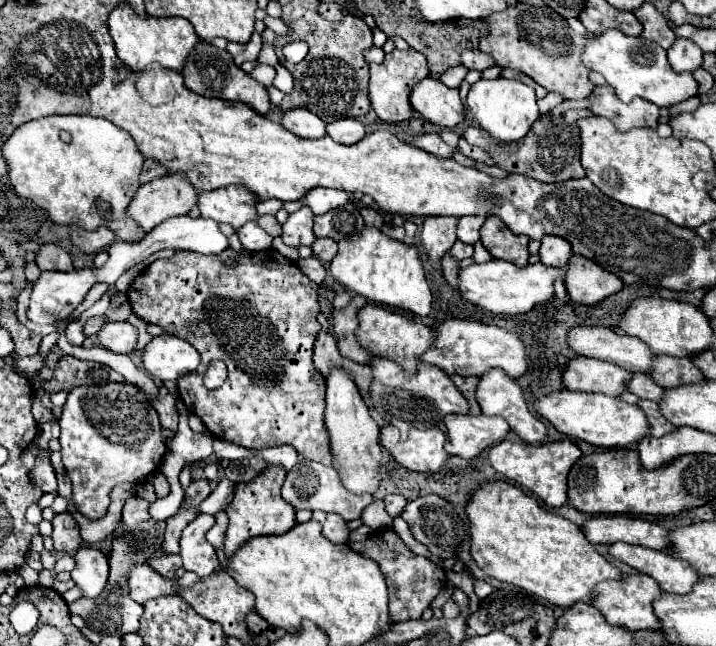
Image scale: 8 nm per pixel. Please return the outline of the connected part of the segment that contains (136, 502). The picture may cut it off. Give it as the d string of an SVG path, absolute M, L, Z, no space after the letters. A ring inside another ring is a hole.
M132 495L126 503L124 503L124 509L122 509L122 521L128 529L132 529L134 525L138 525L140 521L146 521L150 519L150 513L148 513L148 501Z

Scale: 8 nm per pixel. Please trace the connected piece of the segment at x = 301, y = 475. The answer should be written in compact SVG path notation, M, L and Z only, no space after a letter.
M300 459L298 465L288 471L284 487L282 487L282 497L294 507L294 509L310 509L310 511L326 511L326 513L338 513L344 521L352 521L352 519L360 519L360 513L366 505L372 503L372 495L352 495L350 491L346 491L340 483L338 473L332 467L326 465L318 465L314 461L306 461Z

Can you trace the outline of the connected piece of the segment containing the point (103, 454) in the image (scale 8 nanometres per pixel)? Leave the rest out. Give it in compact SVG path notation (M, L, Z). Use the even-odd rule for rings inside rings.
M106 383L102 387L74 387L68 393L68 401L58 419L62 429L60 445L62 445L62 461L68 477L72 479L72 503L88 519L102 519L106 515L110 503L110 491L114 485L130 481L142 483L146 475L150 475L158 461L166 453L166 443L160 435L162 427L158 421L158 413L152 407L150 399L136 389L132 383Z

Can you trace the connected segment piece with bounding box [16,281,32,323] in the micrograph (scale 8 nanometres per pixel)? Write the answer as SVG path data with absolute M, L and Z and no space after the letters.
M26 281L24 287L22 287L22 291L20 291L18 297L16 297L16 301L18 301L18 311L16 311L16 315L18 315L20 323L26 323L26 321L28 321L26 309L28 309L28 295L30 295L30 291L32 291L32 285Z

